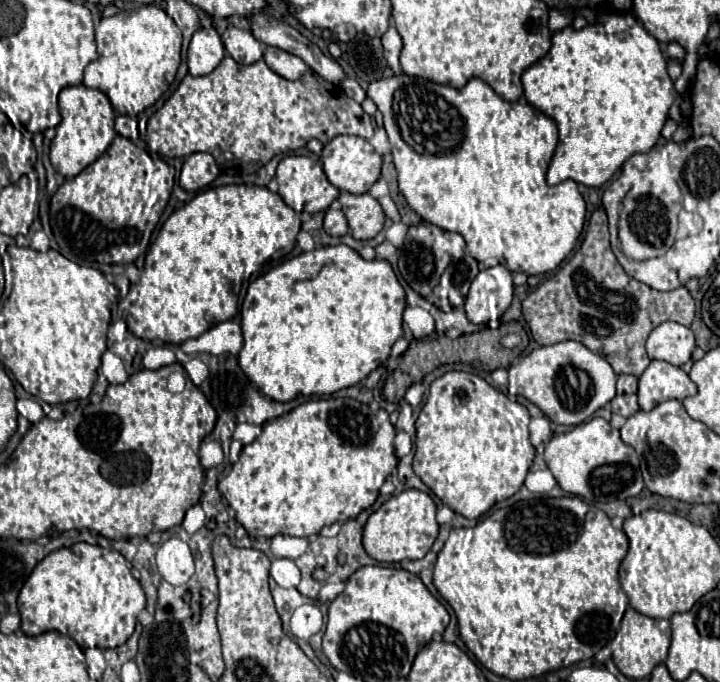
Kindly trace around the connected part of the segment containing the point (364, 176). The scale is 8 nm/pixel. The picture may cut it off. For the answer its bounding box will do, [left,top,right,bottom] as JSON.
[322,135,382,195]

